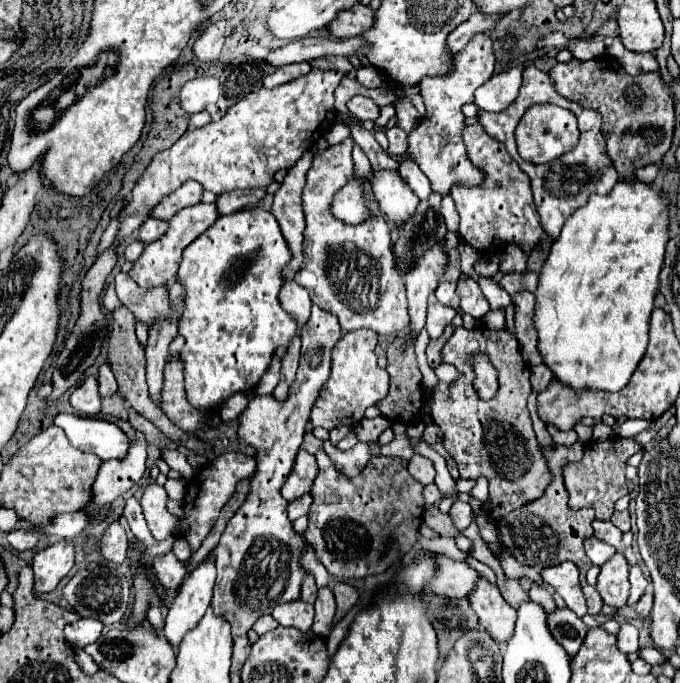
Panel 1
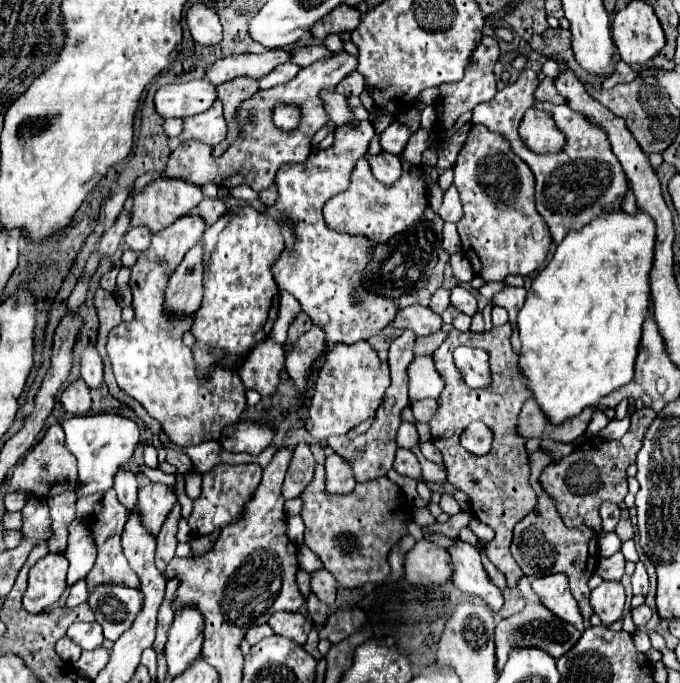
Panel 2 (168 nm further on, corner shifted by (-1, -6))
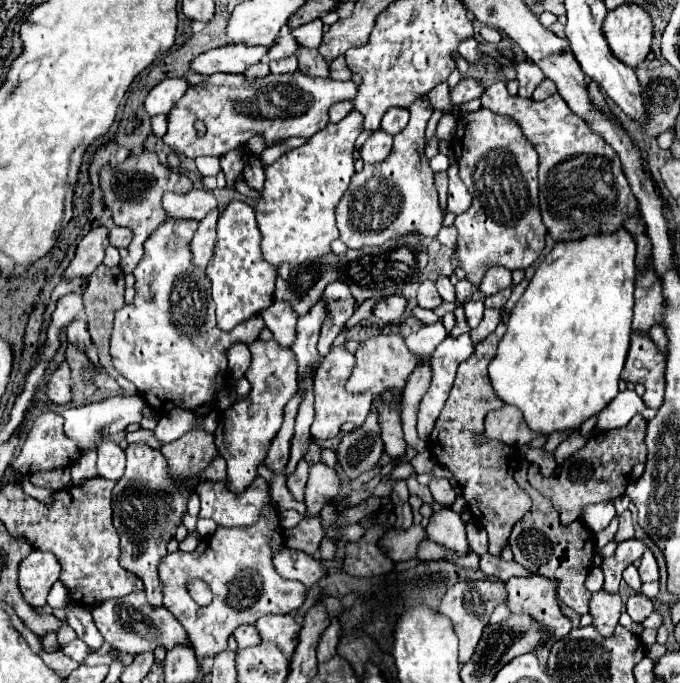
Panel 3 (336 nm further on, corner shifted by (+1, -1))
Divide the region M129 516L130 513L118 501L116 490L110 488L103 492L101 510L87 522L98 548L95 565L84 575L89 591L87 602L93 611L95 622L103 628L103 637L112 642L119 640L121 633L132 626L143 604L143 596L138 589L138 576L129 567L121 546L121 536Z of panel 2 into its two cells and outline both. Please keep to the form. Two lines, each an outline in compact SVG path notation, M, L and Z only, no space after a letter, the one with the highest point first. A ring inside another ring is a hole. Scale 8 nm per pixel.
M110 488L108 491L103 492L101 510L87 522L93 533L96 548L98 548L95 565L92 566L92 569L88 574L84 575L88 586L87 590L89 592L96 589L97 585L105 583L124 585L130 588L139 587L138 576L132 571L132 568L129 567L121 546L121 536L129 516L130 513L127 512L127 509L118 501L117 493L114 488Z
M108 583L97 585L87 599L95 622L103 628L103 637L112 642L132 626L143 604L138 588Z

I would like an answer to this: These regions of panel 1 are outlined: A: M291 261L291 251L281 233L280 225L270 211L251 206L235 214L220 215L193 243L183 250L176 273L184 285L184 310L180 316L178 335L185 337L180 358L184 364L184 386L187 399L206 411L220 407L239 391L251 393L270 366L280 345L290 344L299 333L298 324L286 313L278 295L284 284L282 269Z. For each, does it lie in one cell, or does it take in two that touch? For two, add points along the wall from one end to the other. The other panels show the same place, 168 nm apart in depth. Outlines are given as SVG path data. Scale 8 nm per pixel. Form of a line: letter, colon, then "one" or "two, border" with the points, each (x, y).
A: one

